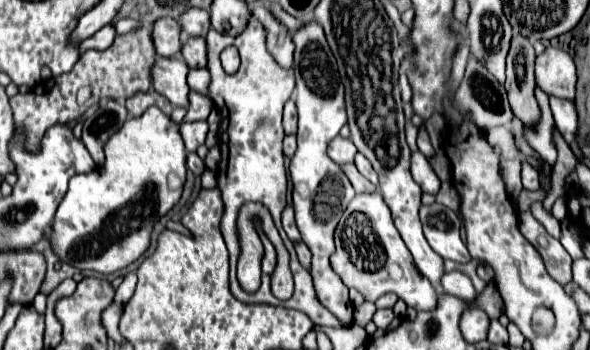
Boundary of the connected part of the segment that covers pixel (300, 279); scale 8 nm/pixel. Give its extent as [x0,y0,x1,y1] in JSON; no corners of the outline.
[206,18,345,328]

